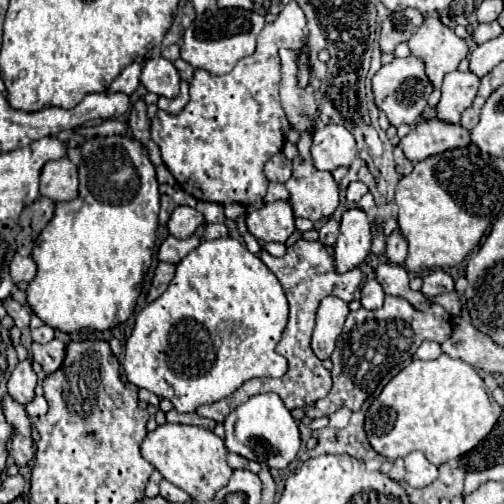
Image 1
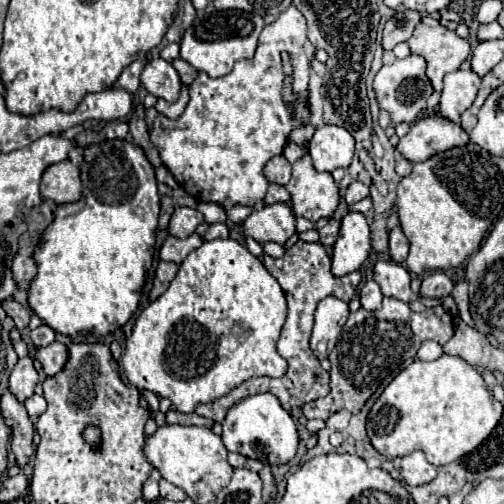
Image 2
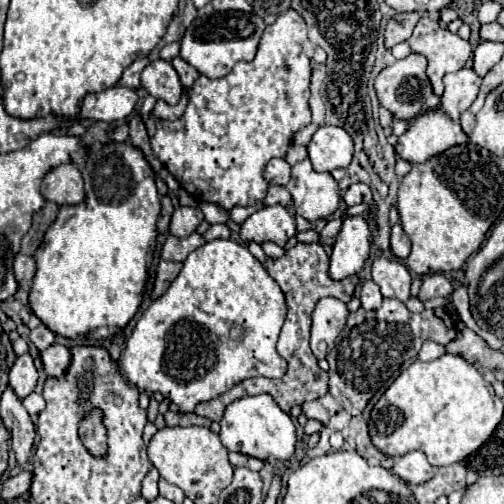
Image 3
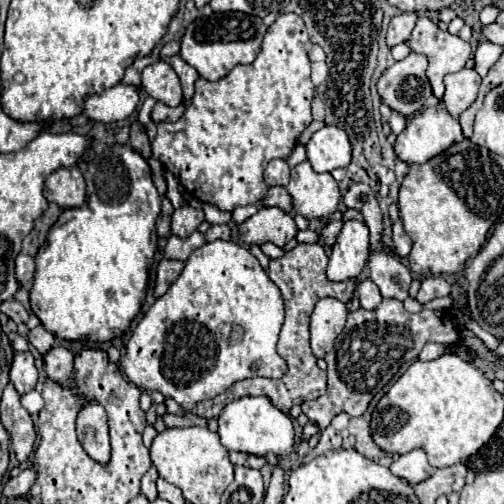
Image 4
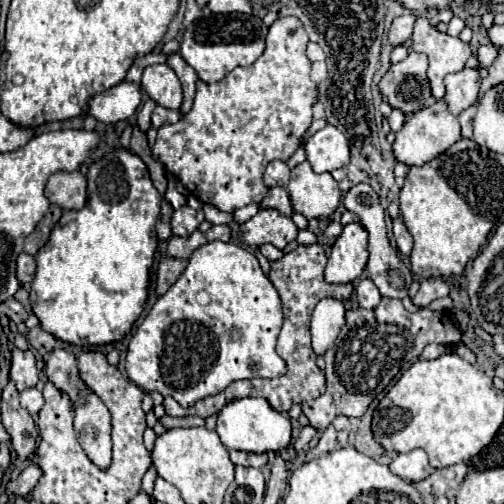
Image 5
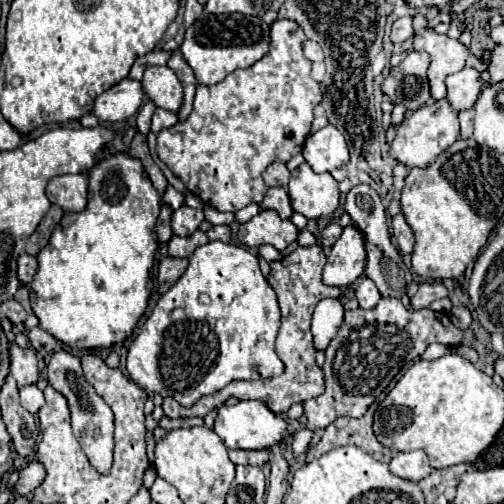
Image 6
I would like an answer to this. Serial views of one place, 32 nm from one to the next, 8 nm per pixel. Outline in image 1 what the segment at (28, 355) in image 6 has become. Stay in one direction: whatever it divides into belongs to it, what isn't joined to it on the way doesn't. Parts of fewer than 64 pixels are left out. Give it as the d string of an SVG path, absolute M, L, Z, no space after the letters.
M30 360L18 362L18 366L14 368L8 380L8 394L18 404L26 406L34 398L34 388L36 388L36 372L32 370Z

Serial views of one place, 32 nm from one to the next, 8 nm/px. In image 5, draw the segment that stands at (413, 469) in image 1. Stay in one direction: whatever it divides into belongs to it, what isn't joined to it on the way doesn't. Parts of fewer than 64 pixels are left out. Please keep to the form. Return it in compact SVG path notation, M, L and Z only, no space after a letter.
M412 450L412 452L406 452L406 454L398 454L392 464L390 464L390 470L408 480L408 482L420 482L424 478L428 478L434 468L428 464L428 456L424 450Z

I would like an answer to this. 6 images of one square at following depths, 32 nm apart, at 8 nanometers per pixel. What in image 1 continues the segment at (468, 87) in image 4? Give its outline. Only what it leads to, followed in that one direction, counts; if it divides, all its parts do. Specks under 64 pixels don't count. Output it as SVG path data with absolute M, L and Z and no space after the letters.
M450 72L442 84L442 98L436 106L436 118L458 124L462 112L472 104L480 86L480 78L472 72Z

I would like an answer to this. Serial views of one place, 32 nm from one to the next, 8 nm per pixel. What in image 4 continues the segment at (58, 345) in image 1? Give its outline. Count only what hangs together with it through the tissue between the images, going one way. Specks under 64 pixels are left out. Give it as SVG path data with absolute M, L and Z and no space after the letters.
M64 346L50 348L44 354L44 370L50 380L60 382L60 384L68 384L70 376L72 376L72 368L74 368L74 356Z

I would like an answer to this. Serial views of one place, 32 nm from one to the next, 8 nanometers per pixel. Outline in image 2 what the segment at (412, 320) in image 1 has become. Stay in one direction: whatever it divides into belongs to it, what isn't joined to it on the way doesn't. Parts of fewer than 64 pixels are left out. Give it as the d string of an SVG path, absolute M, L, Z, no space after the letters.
M384 298L380 310L368 312L364 308L350 312L342 334L332 350L330 364L330 394L318 398L316 402L304 404L302 412L306 418L322 418L328 420L330 414L338 412L340 408L358 414L364 402L378 390L378 386L398 370L406 360L412 360L424 340L434 340L438 344L446 344L454 336L454 322L452 316L442 308L434 306L424 312L412 312L410 306L396 298Z

